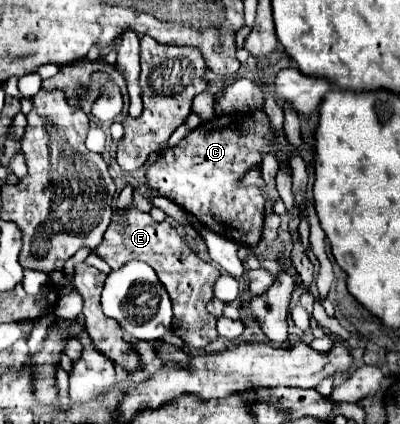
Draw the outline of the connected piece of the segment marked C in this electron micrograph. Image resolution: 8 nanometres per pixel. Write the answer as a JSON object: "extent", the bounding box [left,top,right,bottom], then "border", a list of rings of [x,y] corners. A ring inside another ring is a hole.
{"extent":[146,109,294,247],"border":[[[264,109],[216,115],[186,135],[184,143],[180,141],[156,157],[146,171],[146,187],[150,193],[180,205],[210,231],[246,247],[256,247],[262,237],[266,199],[258,187],[240,187],[238,181],[252,167],[262,165],[264,155],[274,155],[278,161],[290,165],[292,151],[294,147],[288,143],[284,131],[272,129]],[[274,141],[278,143],[278,155],[272,147]]]}

